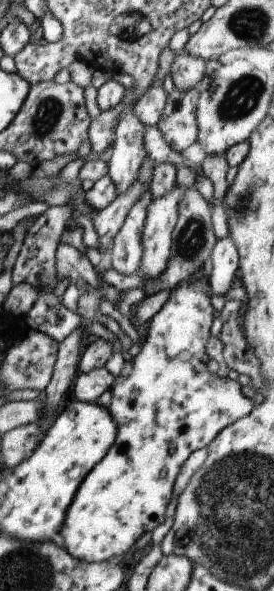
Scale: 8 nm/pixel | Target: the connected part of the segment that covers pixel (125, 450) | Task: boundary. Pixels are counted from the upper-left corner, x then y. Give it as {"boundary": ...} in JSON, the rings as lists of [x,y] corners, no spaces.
{"boundary":[[[201,267],[197,273],[193,273],[191,277],[187,279],[181,279],[181,283],[177,283],[175,287],[171,289],[169,299],[165,302],[162,308],[150,319],[149,325],[147,325],[147,337],[141,347],[137,356],[133,357],[128,362],[125,362],[125,367],[121,371],[121,375],[116,377],[116,381],[109,389],[111,391],[111,403],[109,404],[109,413],[113,415],[115,422],[118,424],[117,439],[115,443],[109,448],[107,455],[99,462],[97,467],[88,472],[85,479],[81,482],[79,489],[67,513],[65,513],[65,521],[59,534],[63,537],[63,541],[66,546],[66,550],[69,555],[72,555],[75,559],[81,561],[101,563],[102,561],[109,561],[111,559],[118,560],[122,557],[125,551],[133,549],[133,545],[137,539],[139,539],[147,531],[153,531],[159,524],[165,521],[165,513],[167,513],[167,505],[169,500],[173,496],[173,487],[175,479],[179,475],[183,463],[189,459],[189,455],[193,451],[208,446],[225,427],[229,427],[231,423],[235,423],[238,419],[243,419],[251,410],[255,407],[255,396],[246,389],[245,383],[235,376],[222,377],[218,373],[211,373],[208,371],[207,364],[209,362],[209,355],[205,351],[207,347],[207,341],[211,335],[211,323],[215,317],[215,309],[211,305],[211,296],[209,293],[209,275],[206,275],[205,267]]]}

